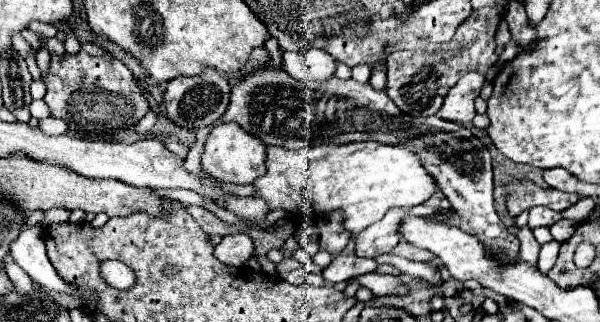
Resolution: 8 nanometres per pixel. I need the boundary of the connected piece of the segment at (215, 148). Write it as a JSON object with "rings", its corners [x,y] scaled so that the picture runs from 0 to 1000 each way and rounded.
{"rings":[[[363,373],[357,398],[350,404],[340,472],[337,472],[337,528],[367,565],[387,565],[387,571],[420,571],[423,553],[437,547],[443,534],[440,484],[443,484],[443,447],[430,435],[427,422],[417,422],[403,391],[393,379],[370,379]]]}

